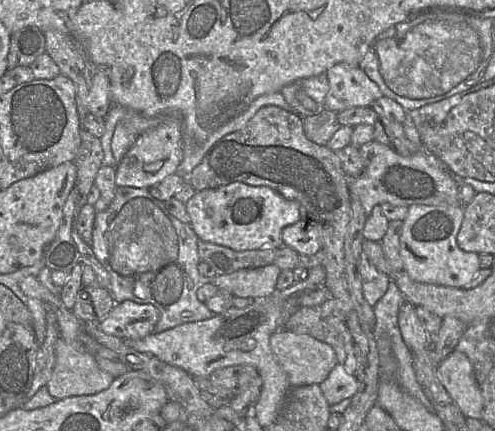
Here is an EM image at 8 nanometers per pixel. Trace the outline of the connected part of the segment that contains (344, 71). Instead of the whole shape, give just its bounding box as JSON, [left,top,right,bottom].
[325,63,383,113]

